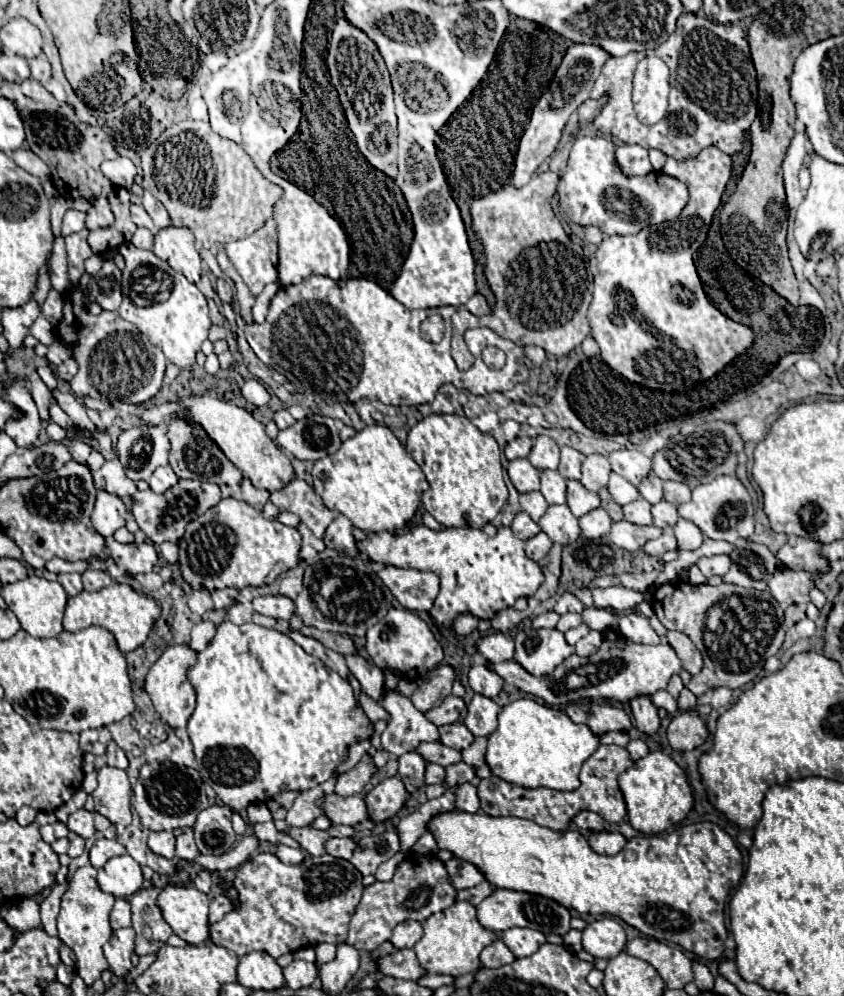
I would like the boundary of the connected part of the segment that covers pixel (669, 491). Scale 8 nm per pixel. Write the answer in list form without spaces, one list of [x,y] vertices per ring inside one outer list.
[[[664,482],[664,500],[670,504],[682,504],[688,502],[692,496],[692,490],[682,482]]]

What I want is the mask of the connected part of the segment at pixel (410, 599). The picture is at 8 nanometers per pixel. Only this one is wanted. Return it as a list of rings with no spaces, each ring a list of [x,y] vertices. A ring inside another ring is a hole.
[[[386,566],[378,576],[398,598],[398,602],[414,612],[428,612],[440,592],[440,578],[436,572],[430,570],[404,570],[396,566]]]

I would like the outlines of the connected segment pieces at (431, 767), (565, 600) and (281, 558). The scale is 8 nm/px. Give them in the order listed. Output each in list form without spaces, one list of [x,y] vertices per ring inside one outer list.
[[[428,764],[426,766],[426,784],[442,784],[446,782],[446,770],[438,764]]]
[[[562,594],[560,598],[558,598],[558,602],[556,602],[556,612],[558,614],[566,614],[566,612],[578,612],[578,614],[582,614],[582,610],[584,610],[586,606],[574,596],[574,594]]]
[[[222,498],[204,516],[186,526],[186,534],[178,542],[178,566],[194,590],[200,590],[208,576],[214,580],[214,588],[230,586],[242,590],[246,586],[272,584],[282,572],[296,568],[300,562],[300,544],[302,536],[296,528],[266,520],[260,510],[244,500]]]

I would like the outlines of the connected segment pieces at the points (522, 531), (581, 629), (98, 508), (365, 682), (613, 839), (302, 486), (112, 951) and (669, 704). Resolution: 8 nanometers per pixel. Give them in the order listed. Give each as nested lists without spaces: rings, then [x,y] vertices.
[[[518,512],[510,528],[512,528],[514,536],[520,538],[520,540],[528,540],[528,538],[532,538],[540,532],[540,526],[526,512]]]
[[[582,622],[578,627],[568,630],[564,633],[566,641],[568,644],[574,646],[578,640],[586,636],[590,629],[584,622]]]
[[[104,490],[98,492],[94,514],[92,514],[92,522],[94,522],[94,528],[104,538],[112,536],[118,528],[122,528],[126,524],[124,516],[126,516],[126,506],[124,506],[124,502],[118,496],[108,494]]]
[[[350,656],[350,658],[346,658],[346,664],[348,664],[350,672],[358,678],[362,690],[366,690],[366,694],[370,694],[370,698],[380,700],[380,696],[384,694],[384,682],[386,682],[384,670],[370,664],[362,656]]]
[[[592,832],[588,844],[598,854],[618,854],[626,844],[626,838],[620,832]]]
[[[302,478],[290,480],[284,488],[270,494],[270,502],[280,510],[288,510],[300,516],[300,520],[314,532],[316,538],[324,538],[326,528],[330,522],[338,516],[338,512],[328,510],[320,496],[314,492],[310,484],[306,484]]]
[[[122,928],[112,932],[112,938],[104,946],[104,956],[110,964],[110,970],[122,978],[132,970],[130,956],[134,950],[134,930],[132,928]]]
[[[658,690],[652,694],[652,702],[658,706],[658,708],[664,708],[668,714],[676,714],[678,712],[678,704],[676,700],[666,692],[666,690]]]

